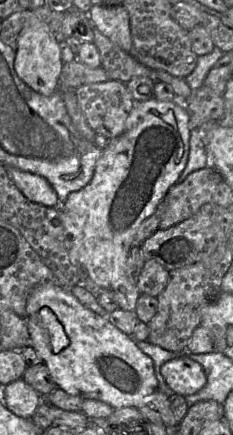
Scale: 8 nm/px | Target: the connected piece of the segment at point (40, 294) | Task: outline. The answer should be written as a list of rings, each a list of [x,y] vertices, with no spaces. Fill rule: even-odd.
[[[52,283],[35,287],[28,296],[24,318],[30,335],[29,344],[47,366],[57,387],[67,393],[83,399],[101,400],[113,409],[118,409],[137,408],[145,397],[157,390],[158,380],[151,357],[138,348],[132,336],[120,331],[108,321],[107,317],[100,316],[86,308],[69,289]]]

